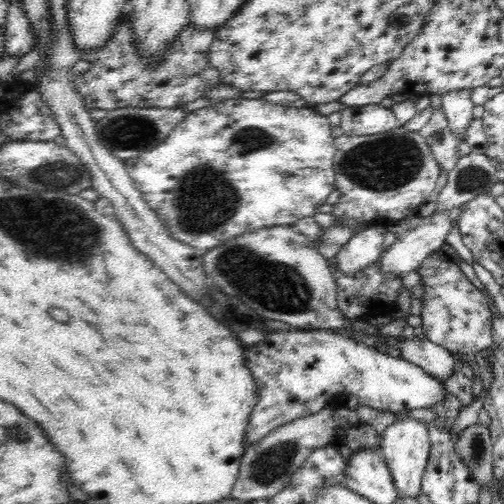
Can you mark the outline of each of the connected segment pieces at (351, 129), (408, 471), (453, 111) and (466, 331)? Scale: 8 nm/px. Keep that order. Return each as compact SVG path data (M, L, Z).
M379 103L368 104L362 107L344 108L340 125L344 134L358 136L380 134L399 126L392 110L383 108Z
M414 419L394 421L379 435L381 456L386 462L390 477L394 482L394 489L398 497L417 497L421 494L421 480L428 464L427 428L424 422Z
M459 88L445 92L441 96L442 111L446 116L450 129L458 137L458 142L463 138L463 134L468 124L473 120L472 89Z
M434 250L418 265L415 270L418 274L418 286L422 287L421 327L426 338L434 344L445 348L448 352L458 352L470 358L480 350L494 344L492 328L494 328L494 314L490 311L490 303L472 282L462 273L460 267L450 259L442 259L440 250Z

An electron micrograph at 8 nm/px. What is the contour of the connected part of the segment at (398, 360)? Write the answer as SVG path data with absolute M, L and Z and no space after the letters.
M329 329L278 330L257 343L243 346L242 358L255 386L257 401L247 418L244 449L258 444L276 428L292 420L320 412L326 405L354 396L378 412L428 408L442 397L444 383L402 357L383 354L375 346L356 341Z

